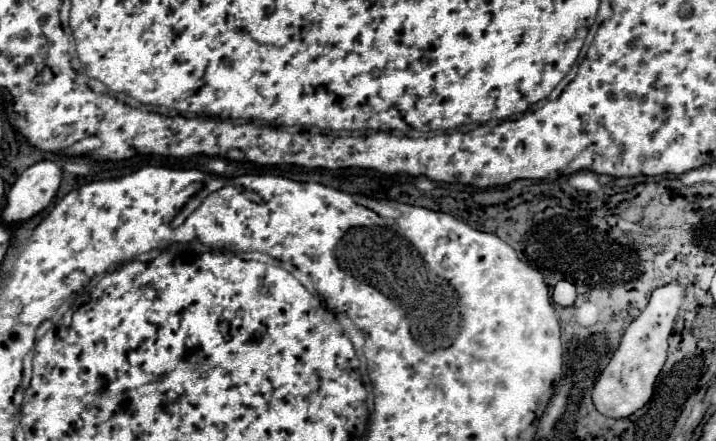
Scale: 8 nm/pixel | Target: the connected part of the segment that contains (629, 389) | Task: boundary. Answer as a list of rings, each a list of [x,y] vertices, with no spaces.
[[[679,282],[653,290],[647,308],[625,330],[619,348],[593,386],[593,404],[601,414],[609,418],[627,418],[652,399],[657,376],[667,360],[667,338],[675,322],[665,308],[679,308]]]

